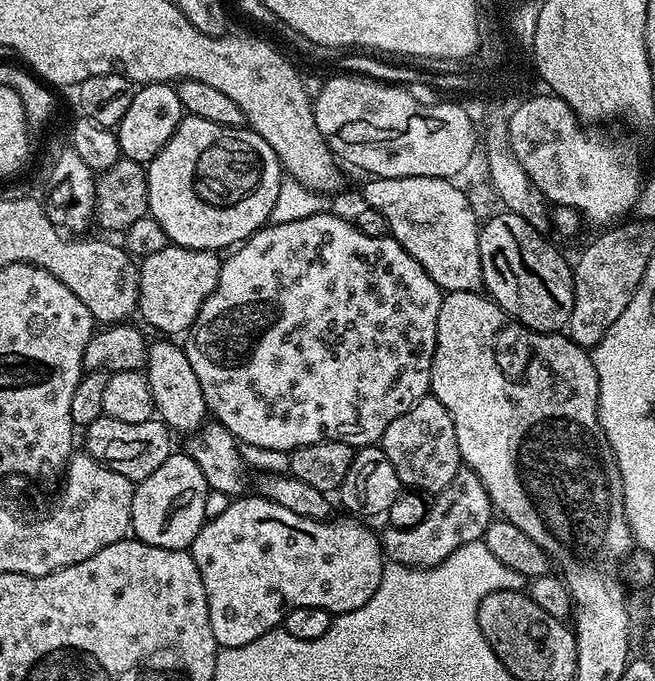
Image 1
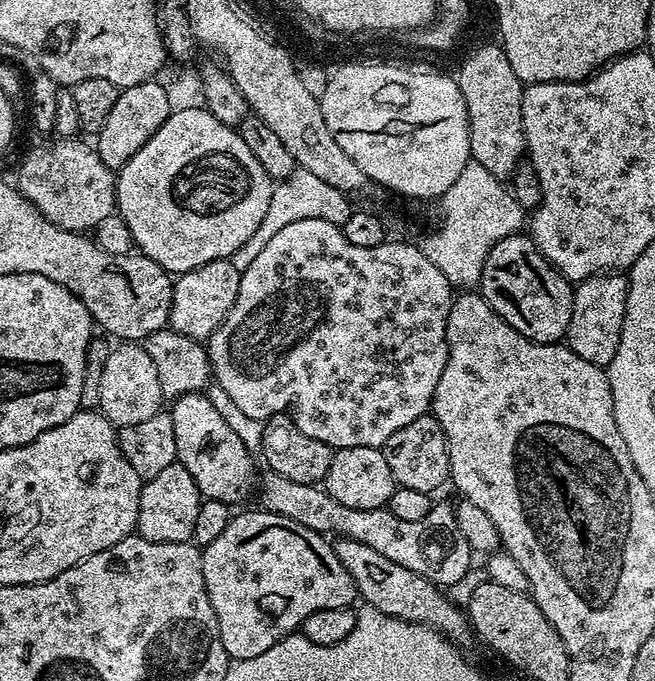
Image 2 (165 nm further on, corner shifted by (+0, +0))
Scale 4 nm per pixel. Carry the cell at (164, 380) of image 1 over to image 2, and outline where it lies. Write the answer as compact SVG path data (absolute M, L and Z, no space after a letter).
M188 392L185 396L175 397L171 401L170 415L174 422L174 444L176 459L180 465L194 478L201 497L206 500L217 500L229 506L236 506L239 500L248 496L252 486L252 456L244 445L244 440L238 433L232 432L228 420L207 400L207 395L198 392Z

